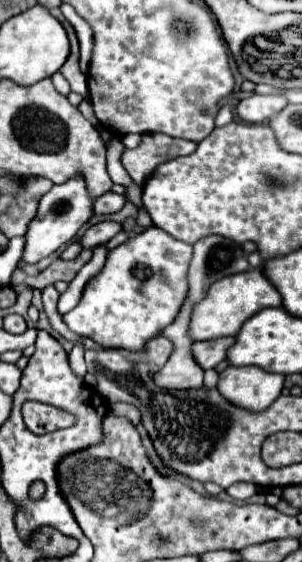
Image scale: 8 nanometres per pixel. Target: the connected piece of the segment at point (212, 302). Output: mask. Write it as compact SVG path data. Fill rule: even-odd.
M251 269L239 275L229 275L219 281L215 281L207 297L201 299L199 303L193 305L191 311L191 321L189 321L189 339L193 341L209 341L217 337L231 337L237 335L241 325L253 317L257 311L267 309L267 307L279 307L281 305L281 295L277 289L265 279L261 269Z

